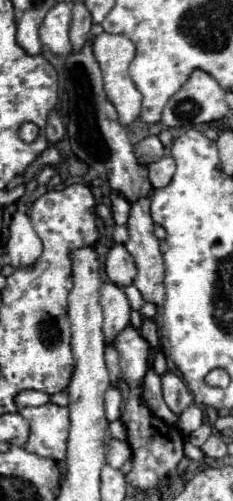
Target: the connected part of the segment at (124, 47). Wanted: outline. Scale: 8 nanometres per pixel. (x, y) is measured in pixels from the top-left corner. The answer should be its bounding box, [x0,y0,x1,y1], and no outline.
[94,34,142,126]

